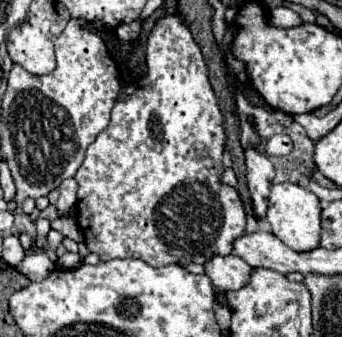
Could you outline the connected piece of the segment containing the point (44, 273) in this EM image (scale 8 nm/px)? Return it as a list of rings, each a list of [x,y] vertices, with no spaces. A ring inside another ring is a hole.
[[[32,253],[32,255],[26,255],[16,269],[22,275],[26,275],[30,281],[42,281],[54,271],[54,263],[46,257],[46,253]]]

